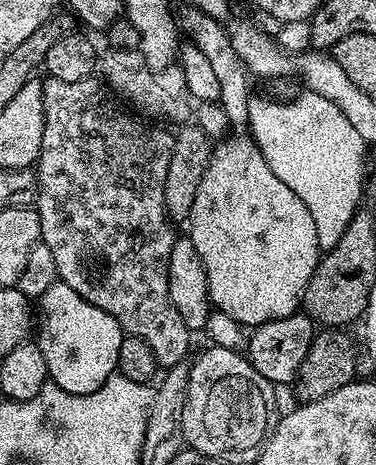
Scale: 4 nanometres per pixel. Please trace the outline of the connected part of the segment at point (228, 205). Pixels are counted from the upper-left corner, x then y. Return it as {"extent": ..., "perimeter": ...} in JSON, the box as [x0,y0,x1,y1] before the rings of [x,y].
{"extent":[189,133,321,329],"perimeter":[[[231,133],[214,144],[205,177],[201,177],[197,197],[193,197],[189,234],[205,264],[211,305],[218,314],[220,311],[246,329],[254,329],[300,310],[305,285],[309,285],[309,277],[313,277],[321,258],[317,225],[313,225],[313,216],[305,209],[305,201],[269,169],[269,161],[265,161],[250,134]]]}

